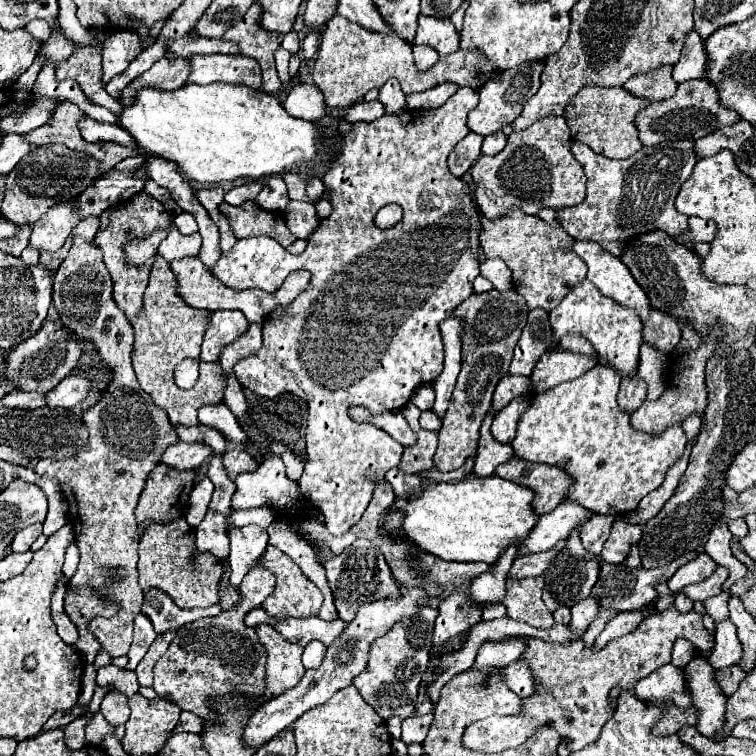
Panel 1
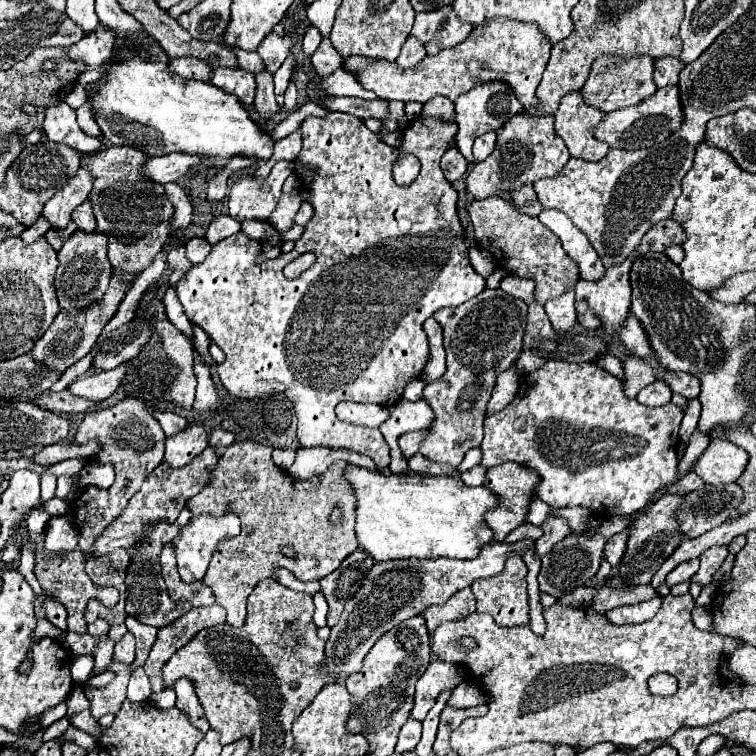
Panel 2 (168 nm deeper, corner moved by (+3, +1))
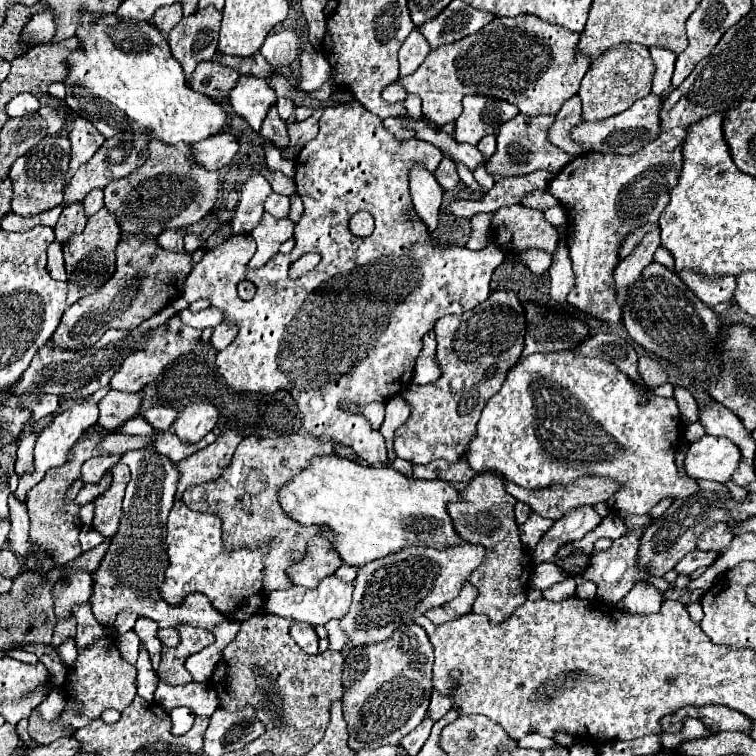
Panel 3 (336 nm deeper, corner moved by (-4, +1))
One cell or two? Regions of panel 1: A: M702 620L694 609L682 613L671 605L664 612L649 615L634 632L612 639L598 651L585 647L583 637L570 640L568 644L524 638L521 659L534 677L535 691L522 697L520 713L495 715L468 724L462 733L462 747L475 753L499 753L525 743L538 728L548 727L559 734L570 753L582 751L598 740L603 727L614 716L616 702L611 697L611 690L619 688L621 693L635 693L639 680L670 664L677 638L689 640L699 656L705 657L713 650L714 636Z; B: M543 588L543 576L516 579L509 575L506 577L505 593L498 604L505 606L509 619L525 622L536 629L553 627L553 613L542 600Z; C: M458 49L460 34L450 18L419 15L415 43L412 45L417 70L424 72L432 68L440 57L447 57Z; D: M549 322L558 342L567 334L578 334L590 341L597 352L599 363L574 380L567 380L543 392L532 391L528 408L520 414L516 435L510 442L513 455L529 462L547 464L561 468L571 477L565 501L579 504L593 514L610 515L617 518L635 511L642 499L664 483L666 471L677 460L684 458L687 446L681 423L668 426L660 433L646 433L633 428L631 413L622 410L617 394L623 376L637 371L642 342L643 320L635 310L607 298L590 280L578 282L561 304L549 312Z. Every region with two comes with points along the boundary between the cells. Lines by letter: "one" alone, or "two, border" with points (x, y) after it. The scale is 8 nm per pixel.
A: one
B: one
C: two, border (414, 43), (430, 46), (440, 56)
D: two, border (599, 361), (609, 363), (622, 376)

